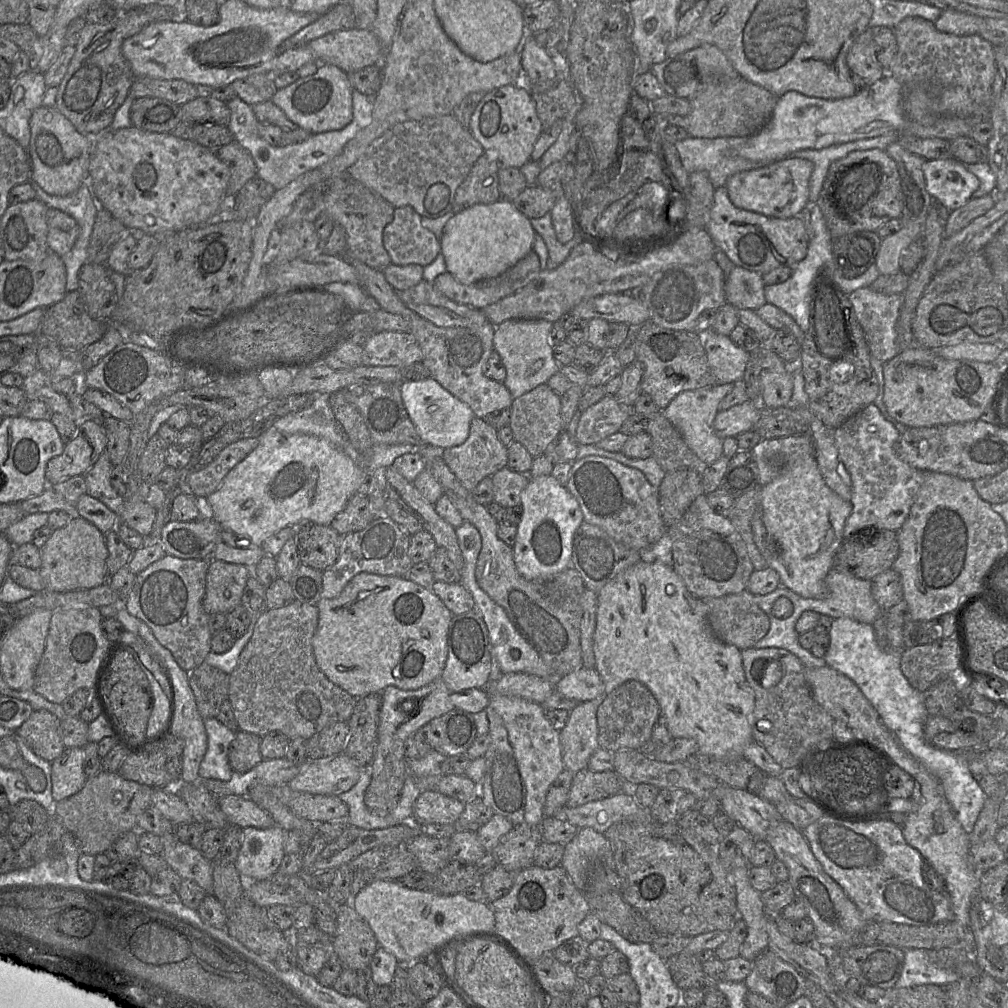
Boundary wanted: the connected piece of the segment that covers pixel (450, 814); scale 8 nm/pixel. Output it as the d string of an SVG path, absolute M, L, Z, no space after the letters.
M422 790L413 806L418 825L456 824L465 803L436 790Z

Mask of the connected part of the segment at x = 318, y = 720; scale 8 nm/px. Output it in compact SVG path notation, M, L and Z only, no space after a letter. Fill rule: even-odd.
M294 600L287 606L277 608L277 609L266 609L261 613L255 623L253 634L246 644L240 656L238 658L237 665L235 669L229 674L229 692L228 692L228 701L230 701L235 719L237 721L239 731L244 731L252 733L263 737L272 731L280 731L285 734L290 740L301 737L306 740L309 740L313 735L320 732L327 726L330 726L336 722L348 722L354 707L357 703L357 698L353 697L345 690L341 689L339 686L332 683L324 673L319 669L312 647L312 639L316 632L318 626L318 609L316 605L310 605L298 600Z

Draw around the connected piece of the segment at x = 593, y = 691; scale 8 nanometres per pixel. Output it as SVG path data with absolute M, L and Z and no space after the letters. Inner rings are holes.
M584 666L556 683L555 691L578 703L595 699L604 691L604 683L596 669Z

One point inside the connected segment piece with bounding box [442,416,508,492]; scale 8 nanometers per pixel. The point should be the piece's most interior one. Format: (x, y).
(482, 454)

